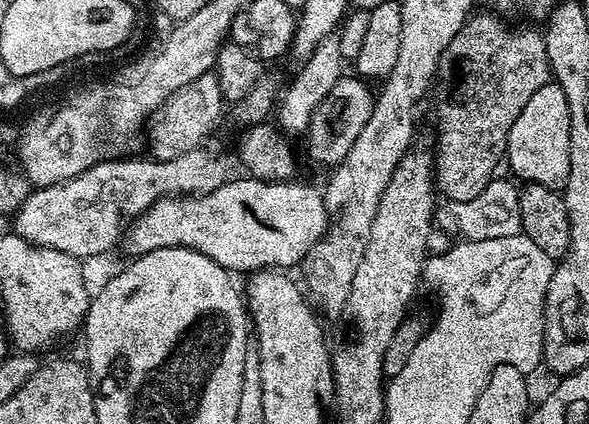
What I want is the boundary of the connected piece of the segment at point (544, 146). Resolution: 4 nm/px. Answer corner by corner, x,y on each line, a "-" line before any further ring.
550,82
539,86
527,106
519,110
519,118
515,118
515,126
511,126
511,134
507,138
505,147
505,160
509,168
525,184
538,184
544,188
560,189
567,178
567,170
571,170
571,161
568,158
569,152
569,131
571,130
571,110
567,110
567,97
556,82

